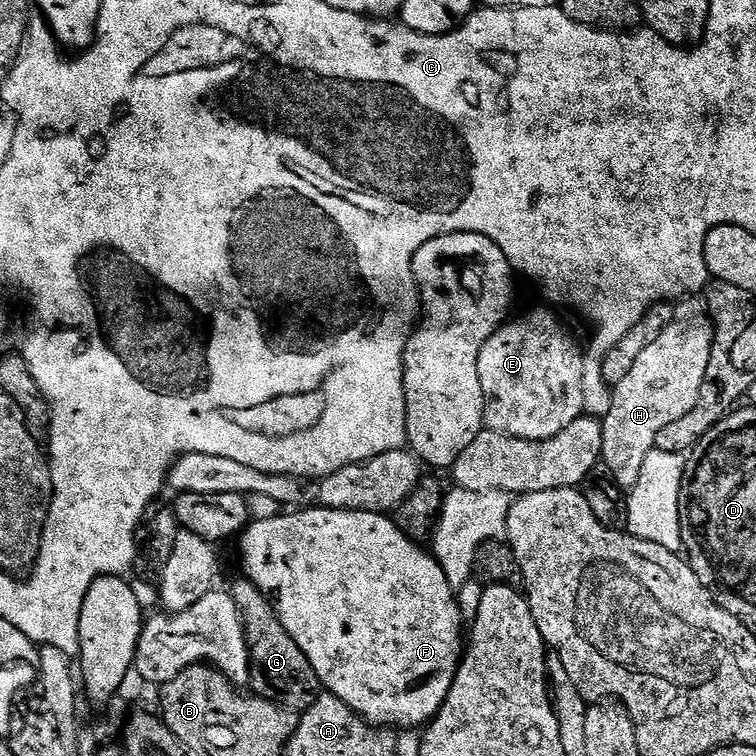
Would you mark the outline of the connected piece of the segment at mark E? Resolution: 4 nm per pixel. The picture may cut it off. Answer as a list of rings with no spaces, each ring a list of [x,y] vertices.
[[[547,307],[536,308],[533,312],[524,312],[520,317],[509,319],[500,325],[500,329],[482,346],[482,354],[478,354],[478,382],[482,384],[482,394],[484,395],[484,426],[490,431],[498,431],[504,435],[510,435],[518,439],[538,440],[550,439],[558,434],[560,430],[565,430],[566,426],[577,423],[581,419],[584,407],[584,383],[582,382],[582,370],[584,369],[584,358],[582,348],[572,341],[572,336],[560,325],[560,320]]]

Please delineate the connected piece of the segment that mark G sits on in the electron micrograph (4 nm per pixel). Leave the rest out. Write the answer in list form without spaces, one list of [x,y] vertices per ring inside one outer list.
[[[239,578],[230,587],[232,601],[240,612],[240,620],[244,624],[244,638],[248,644],[248,663],[252,670],[251,691],[263,693],[263,688],[272,692],[312,692],[321,691],[320,680],[314,674],[310,662],[298,645],[290,638],[290,634],[272,608],[272,601],[261,594],[247,578]]]

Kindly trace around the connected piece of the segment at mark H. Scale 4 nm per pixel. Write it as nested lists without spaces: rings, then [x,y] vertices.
[[[680,308],[676,317],[641,350],[636,361],[628,368],[628,373],[611,389],[612,401],[610,410],[602,417],[604,429],[600,432],[600,456],[604,459],[603,471],[614,486],[630,490],[638,482],[638,474],[642,474],[642,462],[646,462],[646,454],[650,454],[656,445],[658,434],[670,422],[678,422],[678,418],[690,414],[705,391],[704,380],[709,379],[708,363],[714,354],[714,329],[706,315],[705,309]]]

